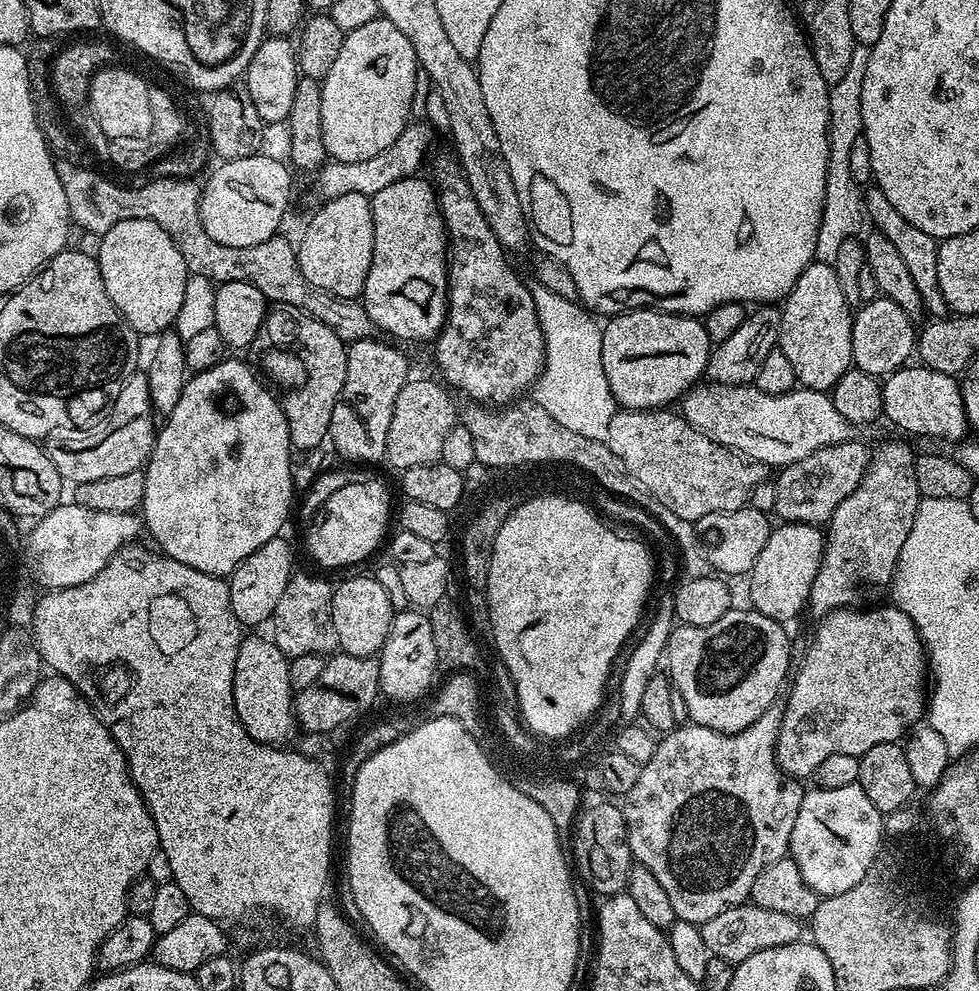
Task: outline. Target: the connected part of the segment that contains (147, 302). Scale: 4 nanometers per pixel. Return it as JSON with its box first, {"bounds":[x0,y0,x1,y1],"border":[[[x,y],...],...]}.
{"bounds":[99,218,190,338],"border":[[[134,218],[110,226],[99,240],[100,277],[122,319],[144,338],[155,338],[169,331],[175,325],[178,310],[182,310],[182,294],[190,275],[170,234],[154,222]]]}

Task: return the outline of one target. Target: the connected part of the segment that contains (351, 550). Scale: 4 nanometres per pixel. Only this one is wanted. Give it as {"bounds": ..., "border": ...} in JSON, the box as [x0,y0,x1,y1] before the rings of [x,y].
{"bounds":[304,478,391,568],"border":[[[358,478],[353,484],[330,494],[327,502],[322,502],[318,514],[307,525],[304,544],[324,568],[348,568],[351,564],[360,564],[380,543],[380,547],[385,543],[391,508],[388,492],[378,481]]]}

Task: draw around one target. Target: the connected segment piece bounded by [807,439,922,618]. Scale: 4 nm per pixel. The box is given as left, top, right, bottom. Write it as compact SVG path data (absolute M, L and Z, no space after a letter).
M907 439L888 440L871 453L868 469L853 494L838 504L825 527L825 546L818 566L818 573L811 583L808 610L819 618L834 609L849 607L855 600L856 584L887 587L895 575L896 562L914 524L914 514L922 499L916 481L916 458L913 445Z

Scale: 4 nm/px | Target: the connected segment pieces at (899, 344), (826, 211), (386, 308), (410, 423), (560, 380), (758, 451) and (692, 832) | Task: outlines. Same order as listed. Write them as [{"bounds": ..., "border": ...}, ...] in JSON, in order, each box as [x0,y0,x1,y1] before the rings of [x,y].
[{"bounds":[852,298,918,378],"border":[[[877,298],[861,303],[855,309],[852,317],[852,363],[858,370],[877,378],[887,378],[893,372],[905,367],[909,363],[908,359],[913,359],[916,350],[916,338],[918,328],[913,317],[903,312],[898,304],[890,299]]]},{"bounds":[813,45,871,264],"border":[[[857,45],[850,58],[849,69],[838,83],[831,85],[828,94],[828,152],[826,186],[823,194],[823,214],[820,216],[818,240],[815,243],[813,259],[820,264],[834,262],[838,249],[848,237],[857,237],[865,223],[862,186],[854,182],[850,171],[850,149],[854,139],[863,133],[861,94],[865,78],[866,64],[871,49],[867,45]]]},{"bounds":[362,175,450,341],"border":[[[419,175],[407,176],[383,190],[378,190],[372,201],[374,222],[374,250],[370,270],[366,274],[362,303],[366,314],[370,314],[373,325],[400,340],[435,341],[445,320],[448,319],[448,261],[450,241],[444,215],[440,212],[440,201],[435,187],[431,188]]]},{"bounds":[384,378,458,470],"border":[[[412,378],[398,390],[398,402],[394,402],[394,418],[390,418],[390,434],[386,434],[384,451],[384,460],[392,463],[396,470],[440,463],[442,442],[458,422],[458,408],[456,412],[448,397],[449,389],[440,384]]]},{"bounds":[531,284,616,442],"border":[[[540,284],[531,291],[545,341],[545,363],[532,386],[531,399],[566,430],[594,441],[606,442],[616,403],[602,370],[603,329],[581,303],[563,298]]]},{"bounds":[683,382,854,466],"border":[[[710,382],[705,385],[705,388],[693,387],[683,397],[684,419],[690,422],[690,426],[702,430],[702,434],[706,434],[714,442],[733,448],[749,460],[761,460],[769,466],[787,466],[814,454],[814,450],[853,439],[854,425],[846,422],[842,414],[838,414],[838,409],[835,408],[828,392],[815,392],[809,388],[797,387],[786,394],[766,394],[755,386],[714,385]]]},{"bounds":[623,698,806,926],"border":[[[778,698],[773,704],[766,706],[766,714],[762,714],[762,718],[758,718],[758,722],[746,726],[746,730],[736,732],[733,736],[725,736],[722,732],[715,732],[706,726],[698,726],[691,722],[681,723],[657,743],[654,754],[641,767],[638,780],[623,797],[624,821],[628,831],[628,845],[632,851],[632,859],[635,863],[646,866],[646,870],[650,870],[650,874],[654,874],[654,878],[658,878],[658,882],[662,882],[666,895],[674,906],[677,920],[685,920],[699,926],[710,922],[710,918],[718,918],[718,914],[722,914],[722,910],[730,910],[735,904],[745,903],[751,897],[754,878],[758,878],[758,874],[762,874],[762,870],[767,864],[773,864],[788,856],[790,830],[794,830],[794,818],[798,818],[798,806],[802,806],[806,788],[805,785],[800,785],[803,783],[797,777],[783,772],[780,769],[780,763],[776,760],[776,743],[782,726],[783,713],[784,700]]]}]

